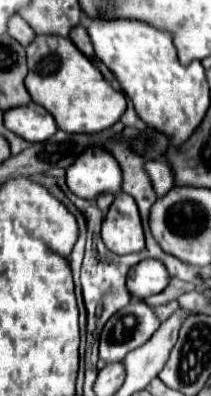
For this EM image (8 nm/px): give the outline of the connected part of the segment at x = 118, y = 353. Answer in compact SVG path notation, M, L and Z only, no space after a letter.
M132 300L132 304L124 306L122 310L118 310L104 326L102 334L100 334L100 360L104 360L106 364L116 364L122 362L122 358L130 352L140 348L142 344L146 344L150 340L150 336L158 330L160 320L156 318L156 314L146 306L144 300Z

